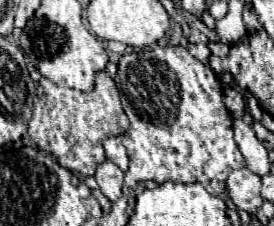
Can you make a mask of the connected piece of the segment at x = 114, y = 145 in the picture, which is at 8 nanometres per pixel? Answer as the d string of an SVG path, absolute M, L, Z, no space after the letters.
M115 136L115 138L107 138L107 140L103 142L103 146L105 146L105 154L107 154L107 158L109 158L111 162L115 162L115 164L125 172L127 166L129 166L129 156L127 156L127 150L125 150L121 138L119 138L119 136Z

